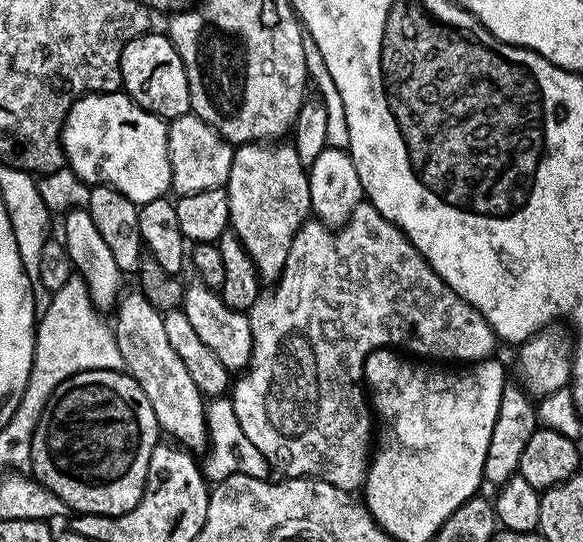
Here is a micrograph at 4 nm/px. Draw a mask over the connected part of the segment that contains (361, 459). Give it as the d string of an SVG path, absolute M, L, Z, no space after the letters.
M368 201L358 204L349 220L336 230L325 226L315 217L306 221L295 233L295 237L291 241L291 253L287 253L287 265L281 270L281 276L270 291L273 292L269 296L266 294L264 298L257 298L255 305L247 313L251 325L253 348L248 368L240 372L232 384L231 398L235 417L239 417L239 425L243 428L243 433L247 433L251 445L255 445L255 449L259 449L259 453L263 453L270 468L283 471L288 478L319 479L350 493L356 492L356 488L358 490L364 486L365 474L369 471L371 444L375 439L375 423L371 418L371 403L367 398L366 388L363 386L365 362L371 352L390 347L400 349L410 356L420 357L425 361L456 361L461 365L479 363L482 359L488 359L494 354L495 336L491 325L487 325L485 318L470 303L464 303L455 293L455 289L448 287L443 281L443 277L439 277L439 273L435 273L435 269L431 269L431 265L421 256L419 249L415 249L415 245L411 245L411 241L401 232L400 227L396 227L394 223L384 219L379 213L379 209L375 209L375 205L371 205Z

